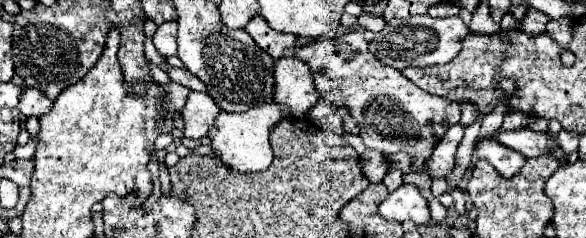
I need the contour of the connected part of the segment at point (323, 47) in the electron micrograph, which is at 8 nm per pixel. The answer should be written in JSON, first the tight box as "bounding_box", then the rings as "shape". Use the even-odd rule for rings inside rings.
{"bounding_box":[290,32,460,170],"shape":[[[362,32],[296,46],[290,54],[310,66],[312,74],[316,74],[316,88],[326,100],[352,110],[352,118],[360,126],[360,136],[368,148],[388,156],[394,152],[408,152],[414,170],[424,166],[432,154],[434,142],[438,142],[446,130],[460,120],[458,102],[428,94],[410,82],[400,70],[380,64],[378,58],[370,54]],[[364,108],[366,114],[362,114]]]}

